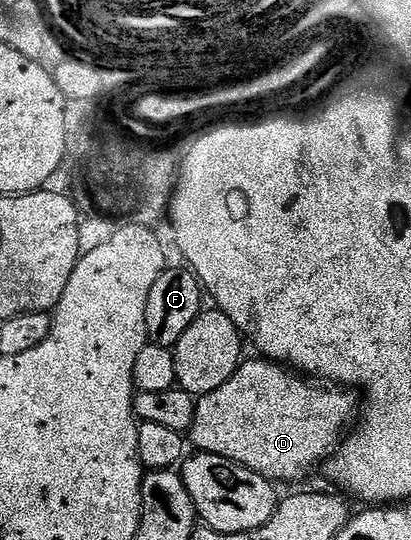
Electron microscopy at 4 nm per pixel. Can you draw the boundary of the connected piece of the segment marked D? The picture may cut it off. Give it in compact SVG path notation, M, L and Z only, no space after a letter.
M264 358L256 359L246 359L238 366L236 374L219 386L219 390L211 390L211 394L197 400L195 418L187 433L188 443L196 451L222 456L274 482L301 480L316 464L317 467L324 465L333 455L347 429L354 423L358 401L356 404L354 393L344 387L326 386L290 370L286 365L274 364Z

